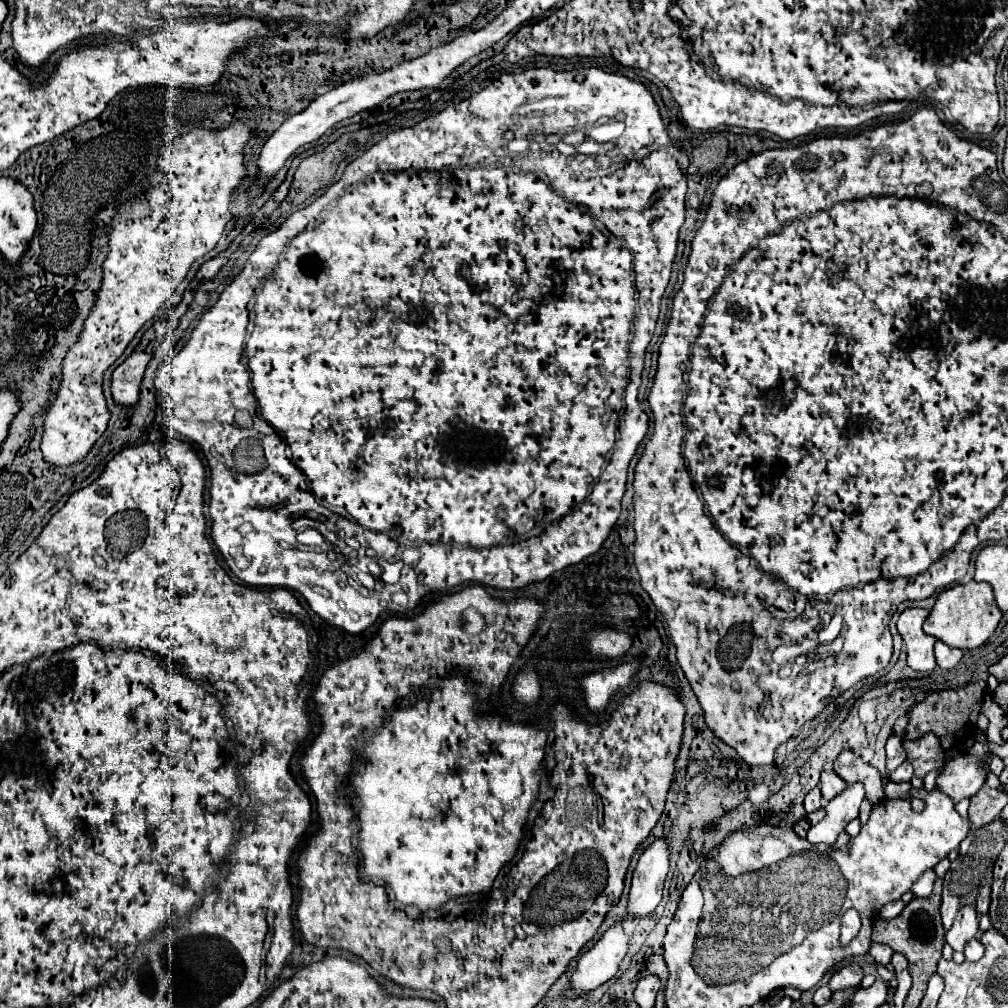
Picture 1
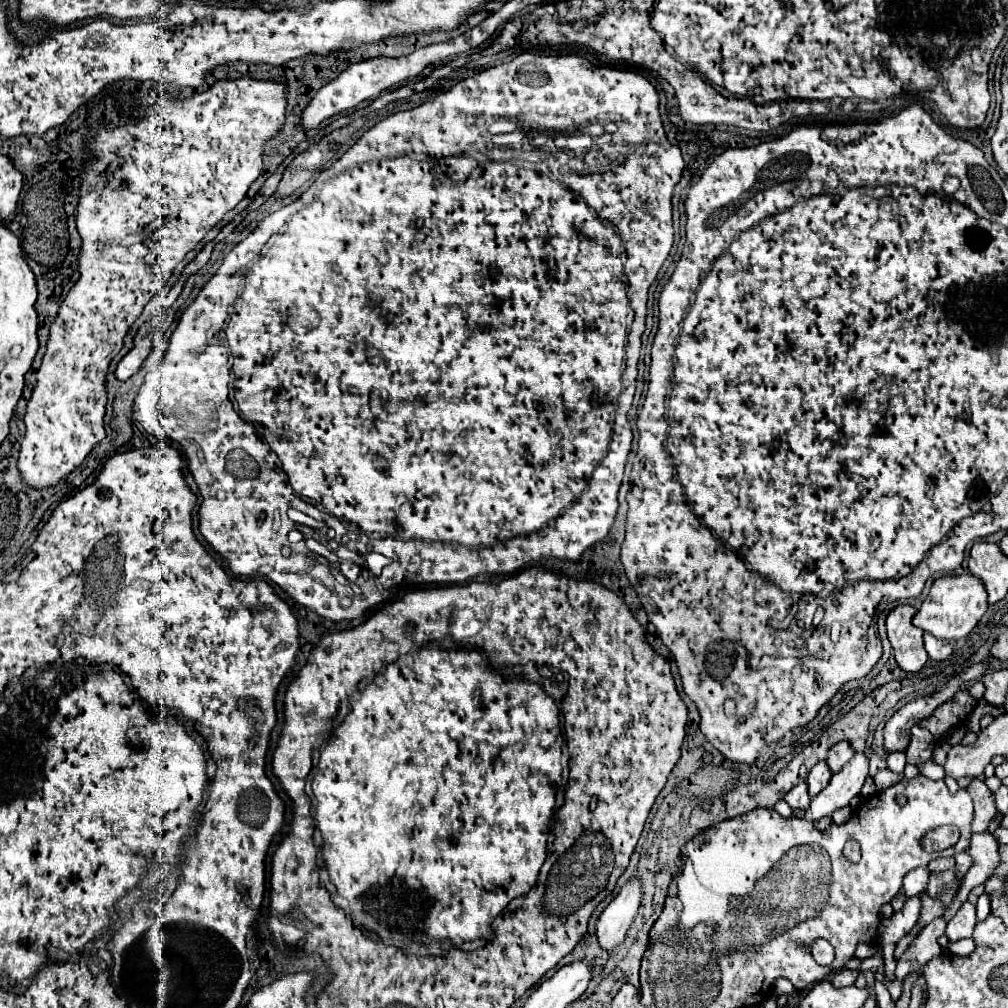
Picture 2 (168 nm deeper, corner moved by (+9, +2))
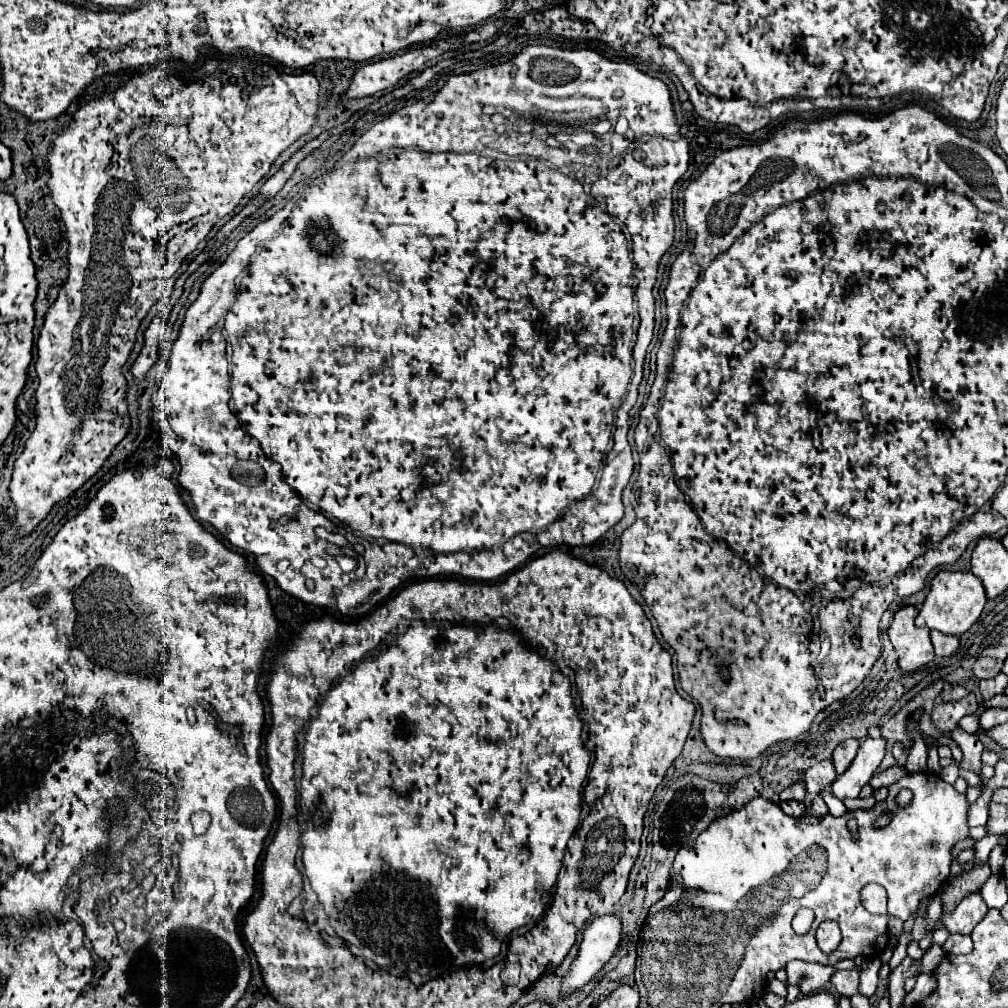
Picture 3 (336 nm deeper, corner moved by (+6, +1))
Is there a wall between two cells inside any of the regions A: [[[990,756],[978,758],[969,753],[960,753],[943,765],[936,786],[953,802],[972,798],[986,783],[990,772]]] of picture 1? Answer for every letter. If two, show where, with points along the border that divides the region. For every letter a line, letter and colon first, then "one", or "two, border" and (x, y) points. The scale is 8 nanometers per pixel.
A: one

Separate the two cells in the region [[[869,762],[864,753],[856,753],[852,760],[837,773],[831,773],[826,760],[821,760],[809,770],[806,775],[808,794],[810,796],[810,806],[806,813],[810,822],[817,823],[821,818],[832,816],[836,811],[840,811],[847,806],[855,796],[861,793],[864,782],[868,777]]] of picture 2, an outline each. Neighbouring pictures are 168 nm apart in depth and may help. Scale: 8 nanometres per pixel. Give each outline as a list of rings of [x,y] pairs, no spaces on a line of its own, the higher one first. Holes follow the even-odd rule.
[[[856,753],[852,760],[837,773],[832,773],[829,784],[815,798],[810,799],[806,813],[810,822],[817,823],[821,818],[832,816],[847,806],[861,793],[868,777],[869,762],[864,753]]]
[[[821,760],[809,770],[806,775],[806,783],[808,786],[808,794],[810,799],[815,798],[817,794],[820,794],[825,789],[829,781],[831,780],[831,770],[826,760]]]

